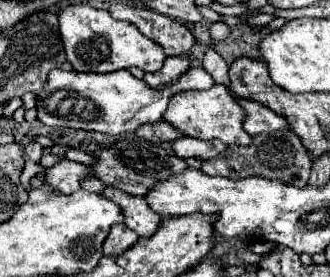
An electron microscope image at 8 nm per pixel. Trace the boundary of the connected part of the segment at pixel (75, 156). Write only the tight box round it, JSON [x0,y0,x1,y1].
[65,149,94,165]

